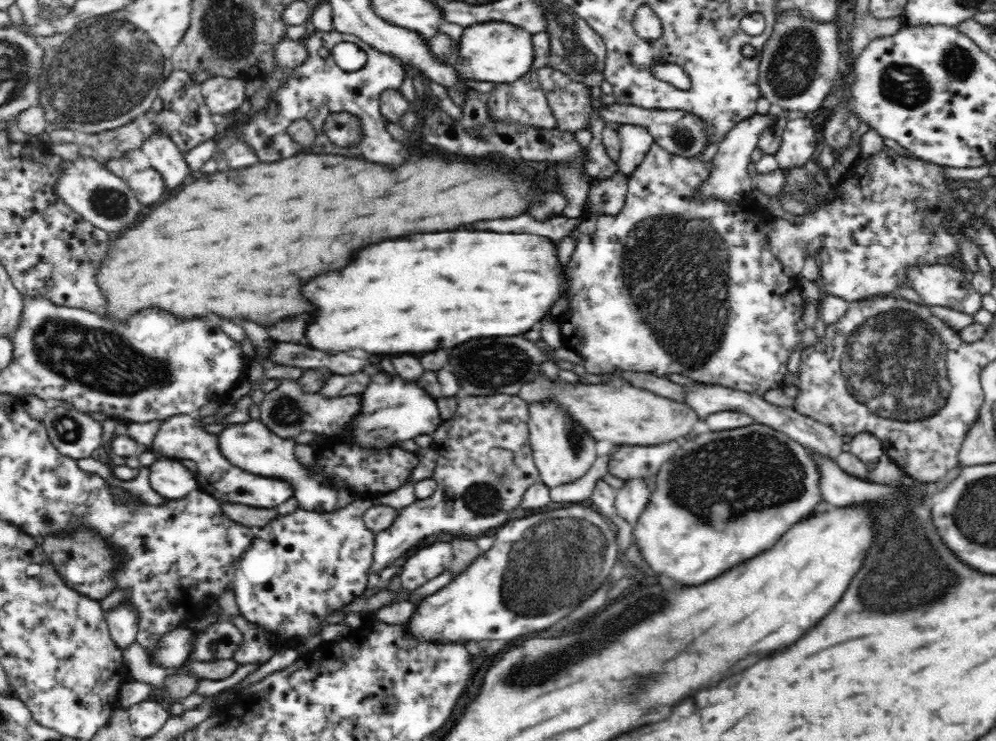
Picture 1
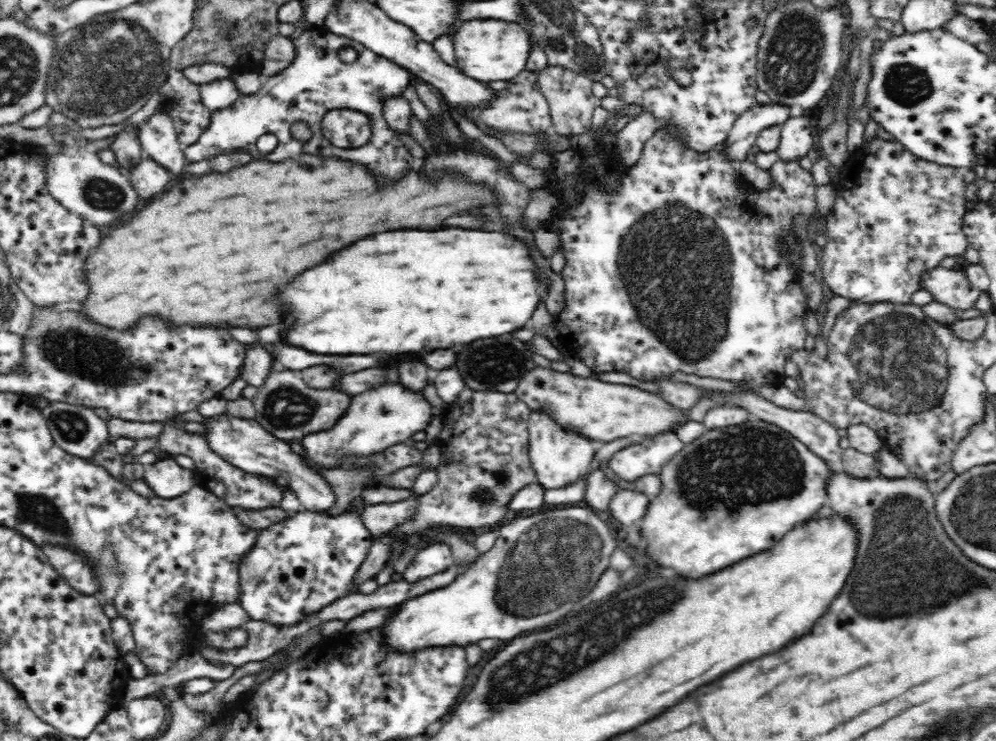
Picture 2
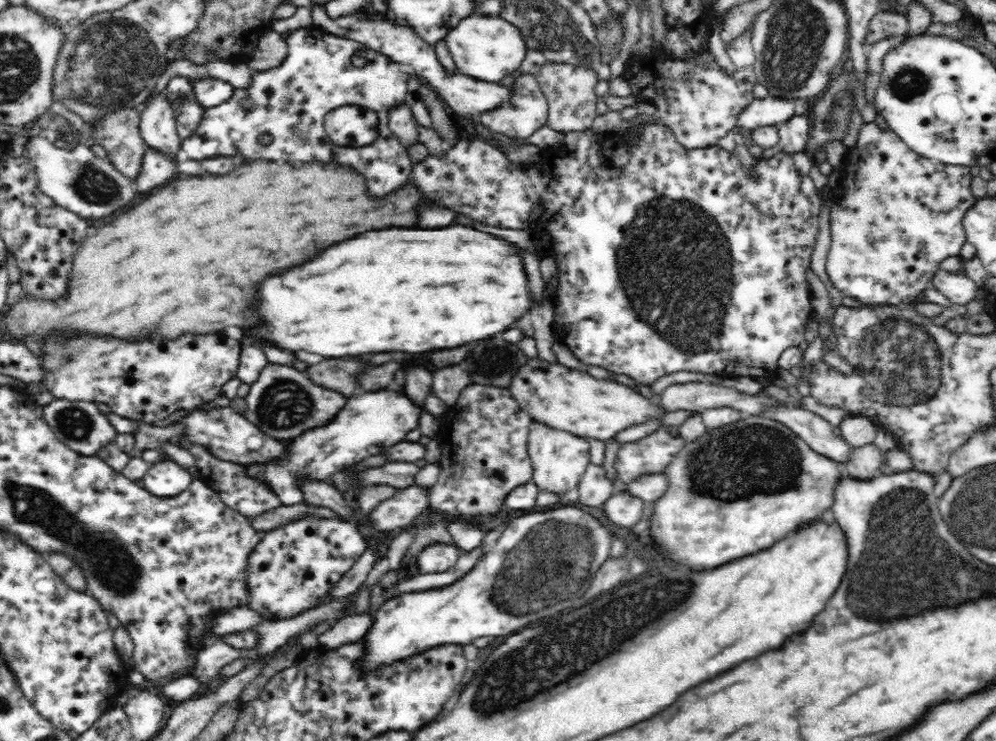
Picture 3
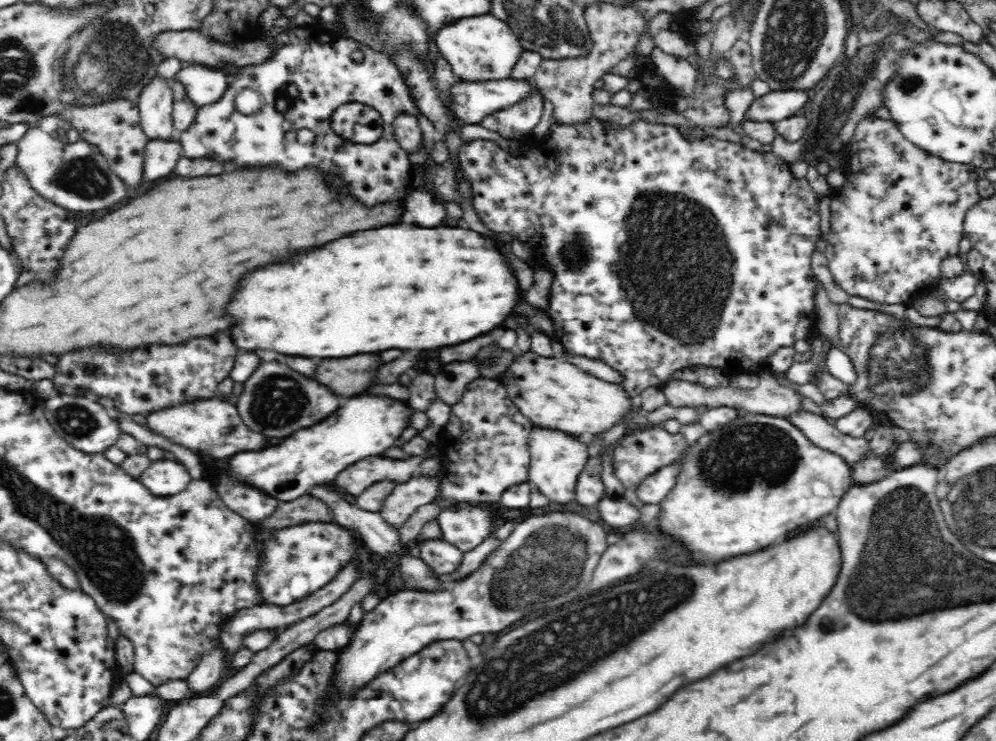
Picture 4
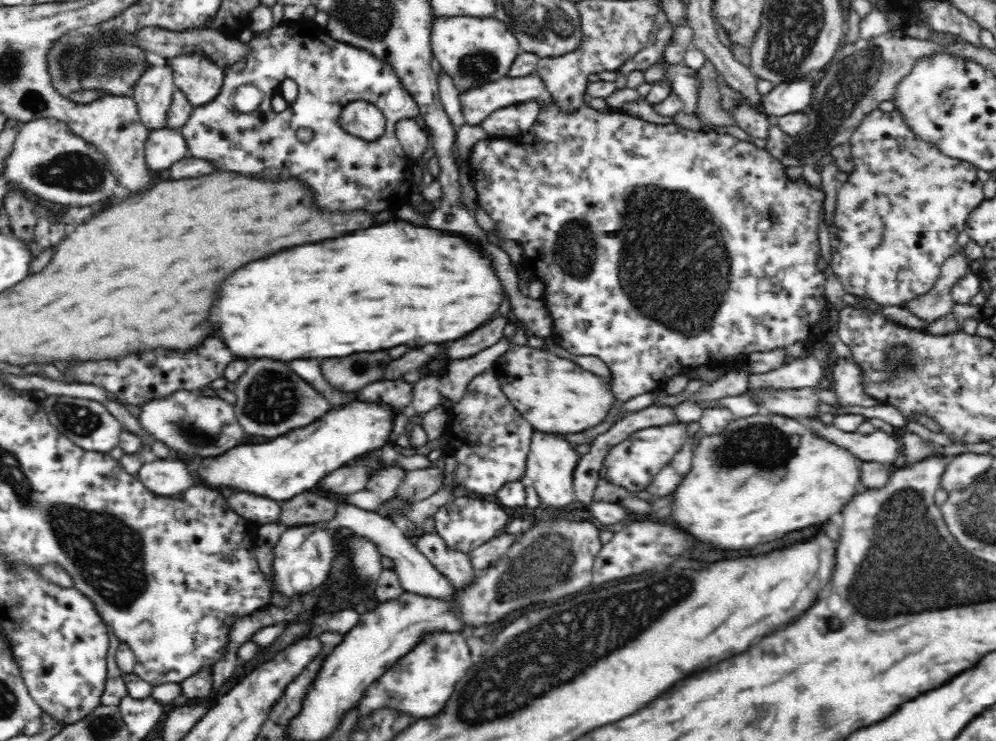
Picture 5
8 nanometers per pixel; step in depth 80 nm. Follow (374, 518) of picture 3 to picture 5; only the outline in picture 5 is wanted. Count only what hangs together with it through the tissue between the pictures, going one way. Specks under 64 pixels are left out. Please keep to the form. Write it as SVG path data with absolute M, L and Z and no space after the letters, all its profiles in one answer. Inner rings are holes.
M433 466L431 468L419 469L419 470L411 470L407 471L404 476L404 480L402 480L402 484L398 486L398 490L396 490L396 494L392 497L399 496L401 499L405 499L408 502L412 502L412 504L426 500L430 498L440 487L444 484L442 478L442 467Z

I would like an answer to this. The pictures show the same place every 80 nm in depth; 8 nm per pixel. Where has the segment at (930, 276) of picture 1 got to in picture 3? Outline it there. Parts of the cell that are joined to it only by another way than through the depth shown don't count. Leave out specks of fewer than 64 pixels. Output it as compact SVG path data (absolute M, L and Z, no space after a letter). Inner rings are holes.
M940 269L935 274L931 287L941 292L951 304L966 306L978 296L979 288L964 272L948 272Z

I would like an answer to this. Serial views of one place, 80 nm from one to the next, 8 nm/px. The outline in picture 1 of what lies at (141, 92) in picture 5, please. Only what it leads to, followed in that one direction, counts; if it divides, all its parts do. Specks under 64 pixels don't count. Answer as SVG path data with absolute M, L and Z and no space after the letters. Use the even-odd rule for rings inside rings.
M158 129L145 140L141 150L149 157L151 167L160 173L168 192L184 184L190 168L184 162L183 151L172 142L167 132Z

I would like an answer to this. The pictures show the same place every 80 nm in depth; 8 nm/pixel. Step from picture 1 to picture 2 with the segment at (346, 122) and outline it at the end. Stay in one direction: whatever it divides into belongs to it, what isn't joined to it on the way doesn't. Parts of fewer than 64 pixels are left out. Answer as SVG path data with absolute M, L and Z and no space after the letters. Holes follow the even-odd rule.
M352 109L329 110L321 123L323 136L343 150L360 148L372 137L366 114Z

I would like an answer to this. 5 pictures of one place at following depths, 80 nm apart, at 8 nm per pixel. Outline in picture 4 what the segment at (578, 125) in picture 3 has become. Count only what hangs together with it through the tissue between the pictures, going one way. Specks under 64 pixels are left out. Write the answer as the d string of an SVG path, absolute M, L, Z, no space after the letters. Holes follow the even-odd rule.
M596 3L585 8L584 16L592 40L590 54L586 58L543 59L537 74L530 78L545 101L552 103L555 120L569 126L593 118L595 83L622 58L634 52L634 46L644 32L644 18L638 14L636 6L618 8L612 4Z

